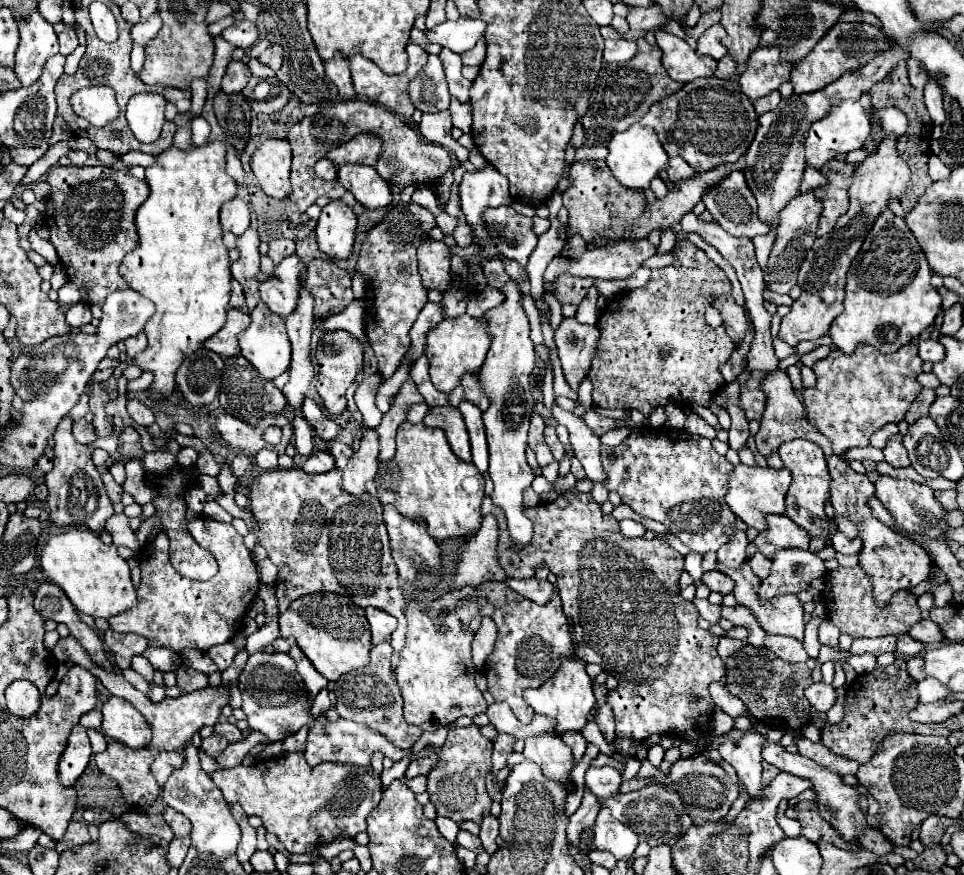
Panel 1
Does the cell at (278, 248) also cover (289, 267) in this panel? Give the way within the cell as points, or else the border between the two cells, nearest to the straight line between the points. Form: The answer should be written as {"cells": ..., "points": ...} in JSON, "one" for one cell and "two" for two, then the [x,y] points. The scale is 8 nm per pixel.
{"cells":"two","points":[[276,265],[280,264],[280,262],[284,260],[285,257],[291,256],[293,253],[295,253]]}

